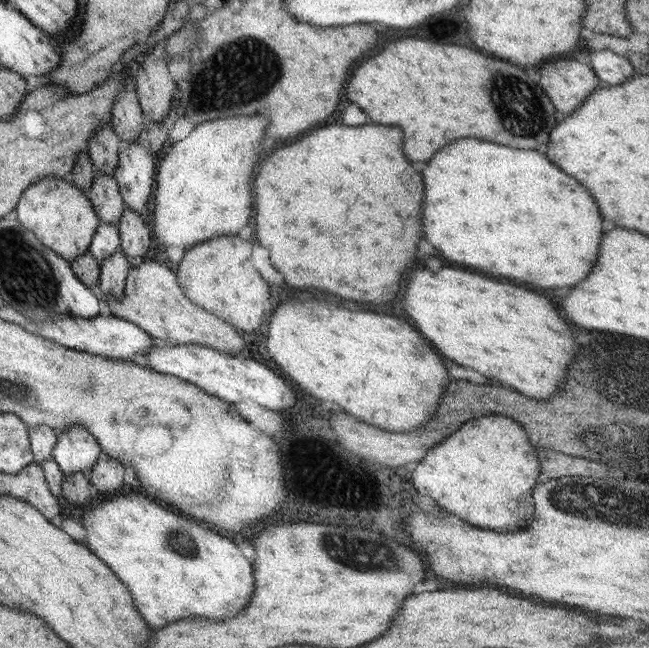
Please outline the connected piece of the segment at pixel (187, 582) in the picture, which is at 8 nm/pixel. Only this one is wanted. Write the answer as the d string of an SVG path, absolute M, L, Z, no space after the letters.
M140 494L106 497L88 508L80 520L86 528L84 544L128 586L136 610L150 628L192 616L232 618L252 596L252 564L232 540Z

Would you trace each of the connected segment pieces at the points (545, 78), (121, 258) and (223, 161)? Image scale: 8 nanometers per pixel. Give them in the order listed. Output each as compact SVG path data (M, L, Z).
M556 60L540 70L538 86L546 92L558 112L572 114L584 98L596 88L602 88L604 82L600 82L591 66L578 60Z
M122 249L100 262L99 287L108 297L120 297L124 293L125 280L129 276L131 265Z
M234 116L234 118L220 118L220 120L212 120L212 122L203 122L194 127L190 135L180 142L173 143L172 151L168 152L162 162L156 168L156 175L154 178L154 210L152 210L152 218L150 224L153 236L158 238L158 242L162 246L180 246L186 251L193 245L218 238L218 236L236 236L252 218L252 176L254 176L254 168L258 164L258 152L260 152L260 140L262 140L262 132L266 128L266 120L262 116Z

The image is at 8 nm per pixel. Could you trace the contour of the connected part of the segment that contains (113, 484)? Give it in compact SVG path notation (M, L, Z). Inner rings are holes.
M102 453L101 458L87 475L98 491L104 496L109 496L109 493L112 494L124 484L124 469L125 466L120 464L120 461Z

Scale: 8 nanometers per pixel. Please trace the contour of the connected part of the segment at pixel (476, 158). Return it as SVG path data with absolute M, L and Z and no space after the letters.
M460 138L434 158L422 170L424 204L422 230L424 238L444 254L446 260L498 280L528 282L540 288L574 286L596 262L602 218L592 194L572 176L556 168L544 154L534 150L516 150L482 142L478 138Z

